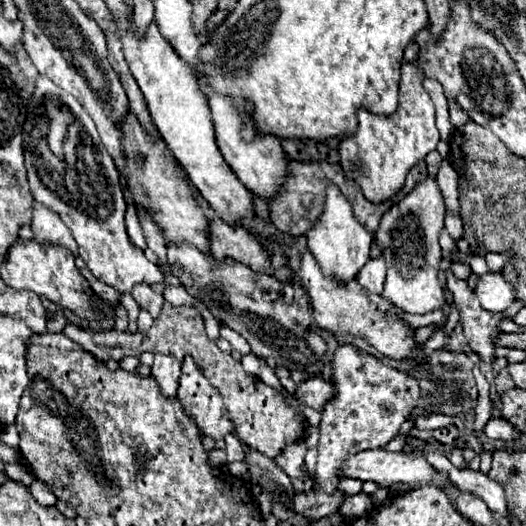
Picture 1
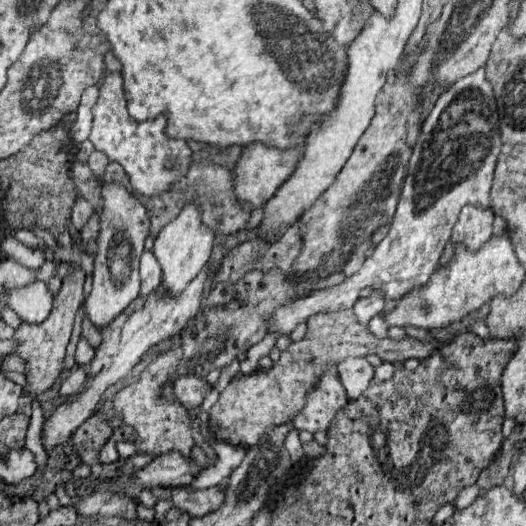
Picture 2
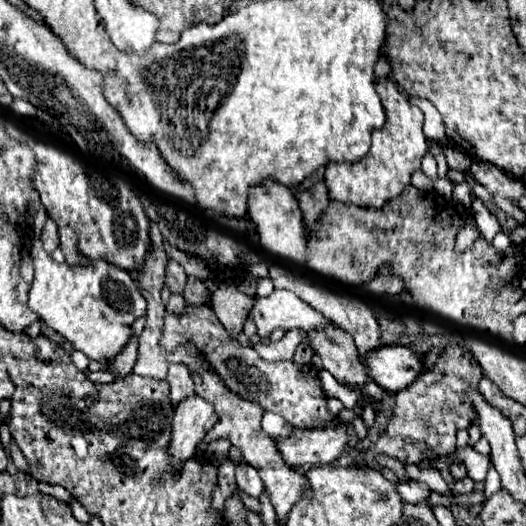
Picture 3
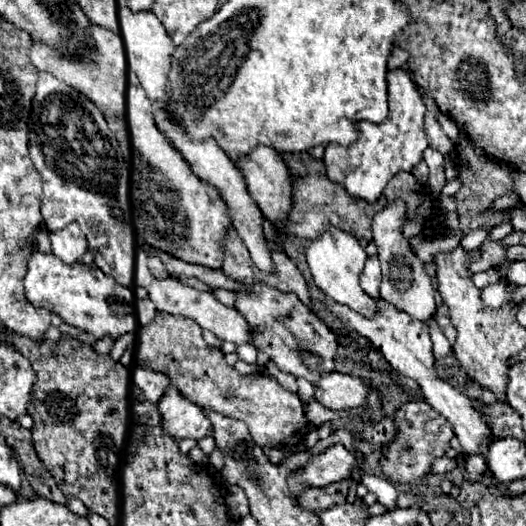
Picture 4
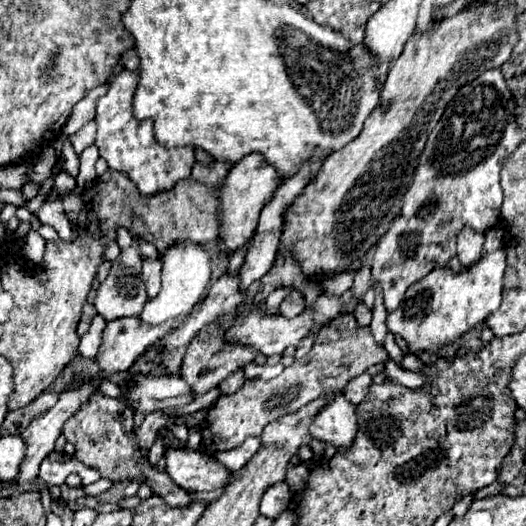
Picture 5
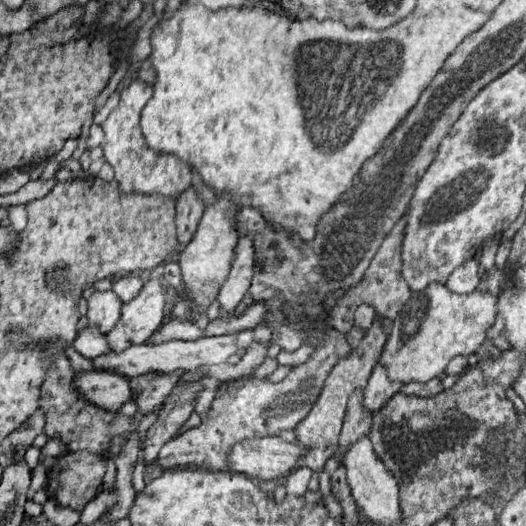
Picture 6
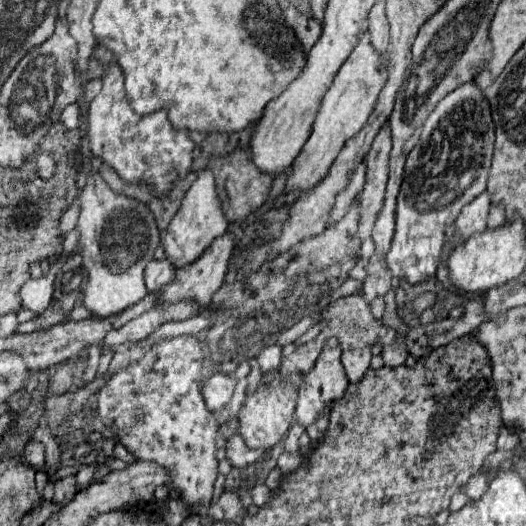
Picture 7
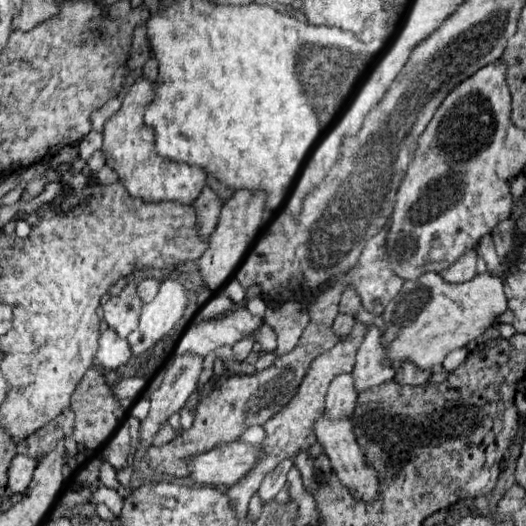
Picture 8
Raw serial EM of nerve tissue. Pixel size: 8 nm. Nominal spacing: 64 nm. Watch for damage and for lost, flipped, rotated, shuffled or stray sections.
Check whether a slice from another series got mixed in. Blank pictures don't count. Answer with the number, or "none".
none

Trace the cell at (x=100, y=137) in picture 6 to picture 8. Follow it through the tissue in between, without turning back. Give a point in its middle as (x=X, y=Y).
(x=89, y=144)

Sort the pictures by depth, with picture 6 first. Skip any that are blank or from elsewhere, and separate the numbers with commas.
6, 8, 3, 5, 4, 2, 1, 7

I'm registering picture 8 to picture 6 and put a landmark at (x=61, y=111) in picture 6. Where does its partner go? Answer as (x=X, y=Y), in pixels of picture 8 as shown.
(x=62, y=113)

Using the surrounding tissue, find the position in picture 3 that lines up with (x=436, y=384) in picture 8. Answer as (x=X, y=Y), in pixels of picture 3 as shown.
(x=91, y=382)

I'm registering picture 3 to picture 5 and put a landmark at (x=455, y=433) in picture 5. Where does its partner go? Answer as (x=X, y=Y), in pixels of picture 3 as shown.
(x=77, y=427)

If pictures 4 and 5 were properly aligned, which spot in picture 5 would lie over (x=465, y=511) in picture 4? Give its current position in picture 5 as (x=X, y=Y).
(x=54, y=506)

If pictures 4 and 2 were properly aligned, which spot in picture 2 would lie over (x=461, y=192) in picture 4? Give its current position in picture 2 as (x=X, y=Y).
(x=61, y=180)

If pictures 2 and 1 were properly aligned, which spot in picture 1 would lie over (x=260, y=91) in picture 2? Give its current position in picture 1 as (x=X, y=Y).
(x=267, y=90)

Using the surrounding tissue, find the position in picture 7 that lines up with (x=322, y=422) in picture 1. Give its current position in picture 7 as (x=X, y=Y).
(x=203, y=421)

